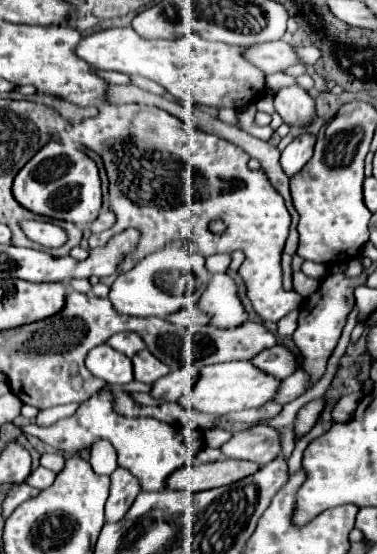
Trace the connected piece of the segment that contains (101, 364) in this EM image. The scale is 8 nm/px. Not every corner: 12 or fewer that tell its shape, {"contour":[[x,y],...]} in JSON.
{"contour":[[100,344],[86,368],[108,384],[134,380],[132,362]]}

